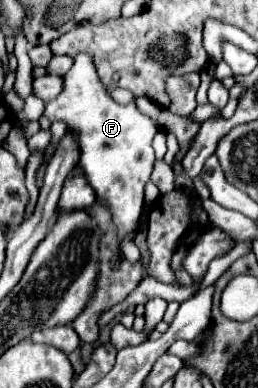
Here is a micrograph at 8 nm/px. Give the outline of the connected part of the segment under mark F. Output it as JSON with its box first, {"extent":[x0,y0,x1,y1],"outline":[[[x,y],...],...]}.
{"extent":[43,53,157,265],"outline":[[[87,53],[75,57],[73,67],[63,77],[63,91],[59,97],[45,105],[43,115],[53,121],[63,121],[67,133],[73,133],[79,141],[79,167],[95,191],[95,197],[103,201],[113,217],[117,235],[109,243],[109,263],[119,265],[123,257],[121,241],[133,239],[139,229],[141,207],[145,199],[145,185],[155,165],[155,153],[151,141],[157,133],[157,125],[139,113],[135,103],[119,105],[109,97],[109,91],[101,85],[93,59]]]}

